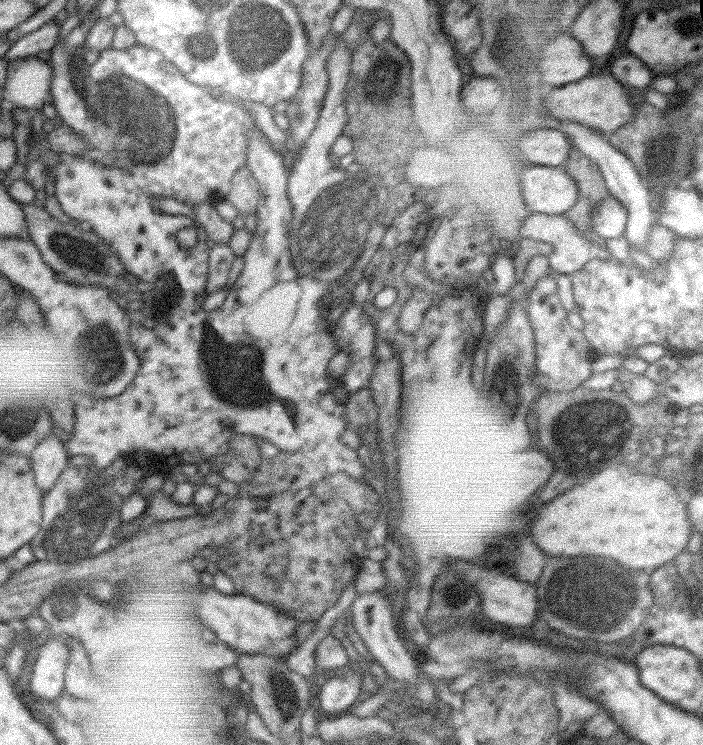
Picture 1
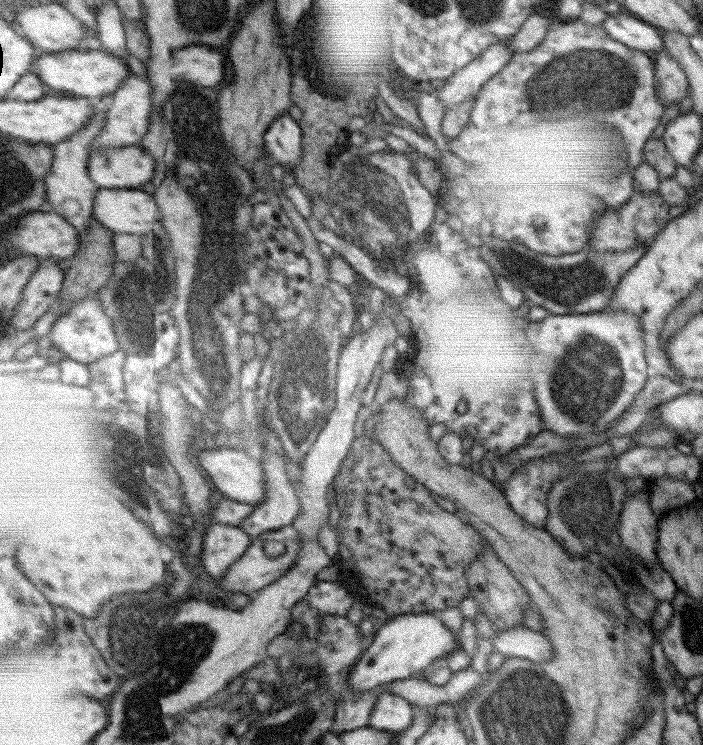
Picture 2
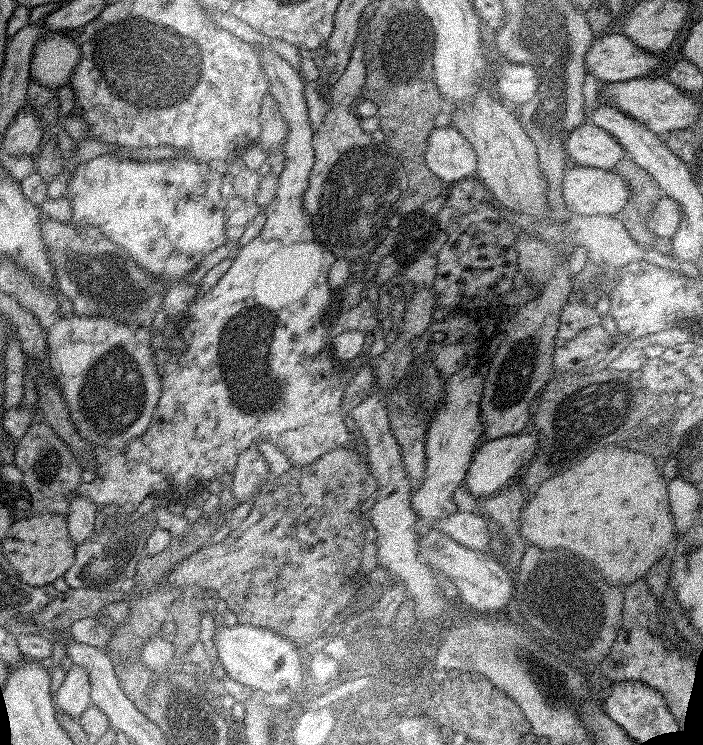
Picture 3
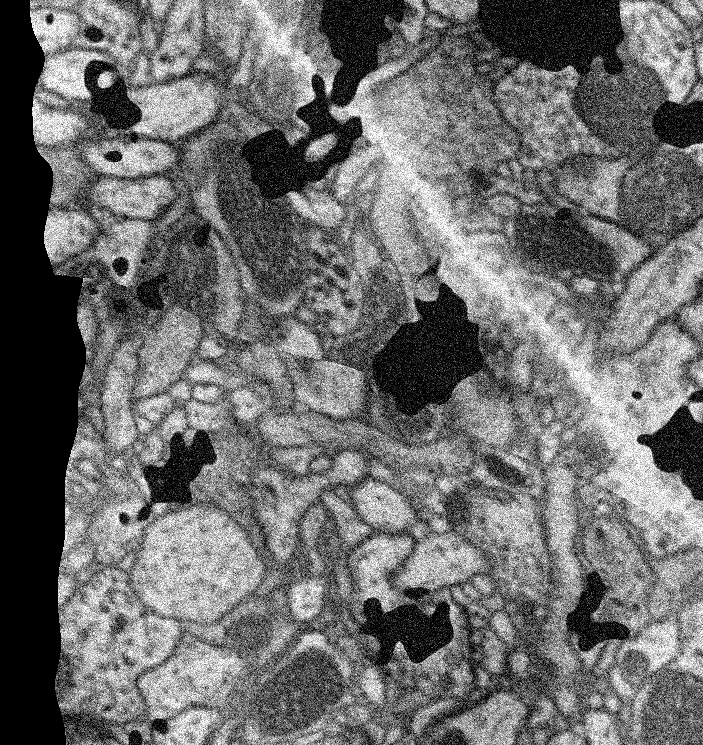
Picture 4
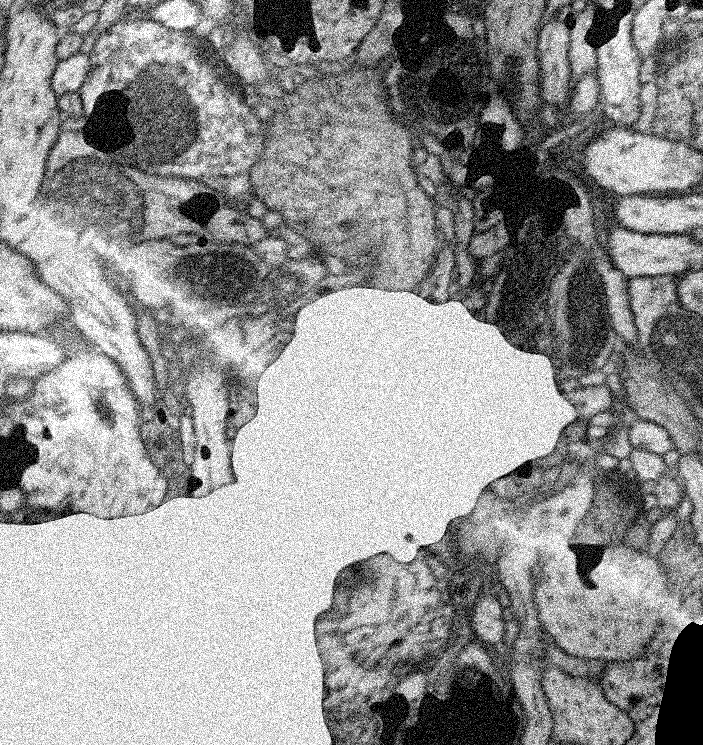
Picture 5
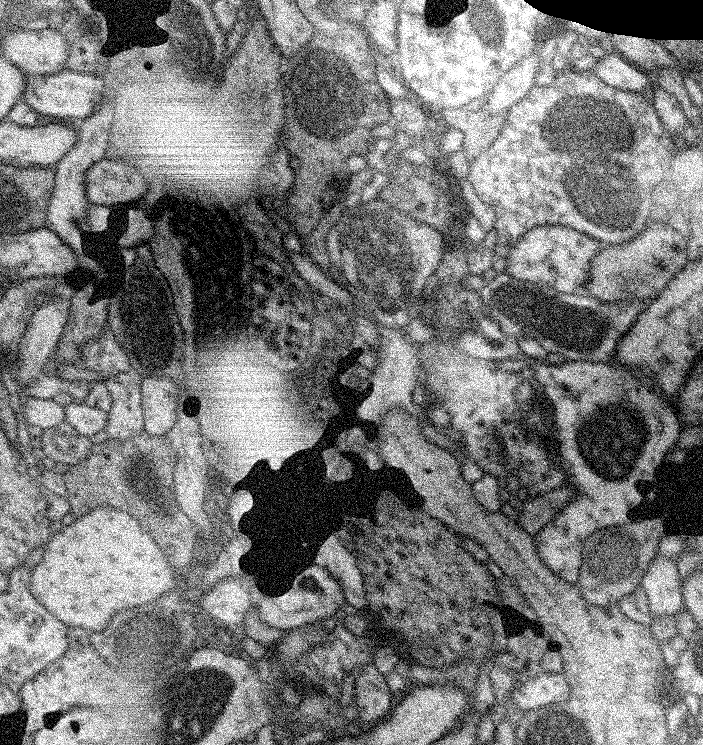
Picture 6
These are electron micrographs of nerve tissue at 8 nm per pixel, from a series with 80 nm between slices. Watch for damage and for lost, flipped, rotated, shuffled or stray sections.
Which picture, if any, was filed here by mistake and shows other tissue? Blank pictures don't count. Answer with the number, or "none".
none

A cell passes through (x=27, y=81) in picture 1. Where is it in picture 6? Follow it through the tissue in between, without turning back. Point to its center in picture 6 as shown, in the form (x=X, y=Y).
(x=668, y=108)

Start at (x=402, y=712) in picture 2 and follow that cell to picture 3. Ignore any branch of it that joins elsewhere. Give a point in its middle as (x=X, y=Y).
(x=312, y=729)

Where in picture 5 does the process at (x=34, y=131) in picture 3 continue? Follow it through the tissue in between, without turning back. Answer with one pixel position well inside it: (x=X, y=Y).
(x=68, y=73)

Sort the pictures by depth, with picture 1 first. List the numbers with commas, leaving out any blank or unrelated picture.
1, 3, 2, 6, 4, 5

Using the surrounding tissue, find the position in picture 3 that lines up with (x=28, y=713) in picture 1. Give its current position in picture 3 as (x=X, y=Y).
(x=57, y=720)

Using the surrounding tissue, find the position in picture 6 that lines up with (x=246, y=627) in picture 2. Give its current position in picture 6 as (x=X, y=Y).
(x=263, y=675)

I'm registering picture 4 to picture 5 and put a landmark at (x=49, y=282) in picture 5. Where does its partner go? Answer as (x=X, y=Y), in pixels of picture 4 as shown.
(x=676, y=298)

